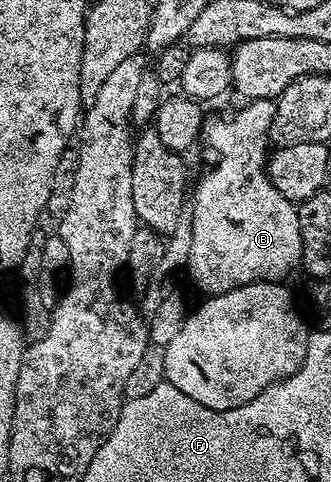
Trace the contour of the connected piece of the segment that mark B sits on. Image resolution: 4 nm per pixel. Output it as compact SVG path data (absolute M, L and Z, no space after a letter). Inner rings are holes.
M253 99L243 104L241 111L224 115L221 119L209 118L202 132L203 142L208 142L220 156L216 164L205 173L196 187L196 196L191 196L190 210L194 241L190 245L190 261L187 274L208 291L209 296L221 295L230 289L261 281L276 281L280 275L288 275L302 263L302 233L298 225L298 210L274 185L266 166L266 136L271 127L273 100Z

